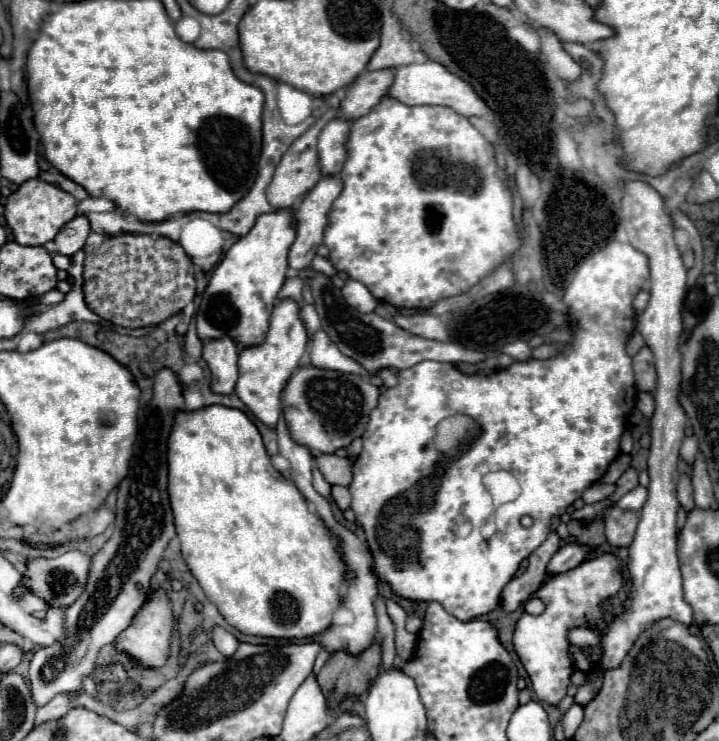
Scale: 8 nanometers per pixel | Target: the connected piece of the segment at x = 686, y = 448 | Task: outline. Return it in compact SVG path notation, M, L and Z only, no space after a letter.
M689 436L681 444L681 460L691 468L695 462L695 456L697 456L697 444L695 444L695 438Z

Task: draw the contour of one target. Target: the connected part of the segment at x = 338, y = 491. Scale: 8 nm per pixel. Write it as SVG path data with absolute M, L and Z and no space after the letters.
M333 486L331 488L331 498L335 500L335 504L341 508L341 510L347 510L349 504L351 504L351 494L347 488L343 486Z

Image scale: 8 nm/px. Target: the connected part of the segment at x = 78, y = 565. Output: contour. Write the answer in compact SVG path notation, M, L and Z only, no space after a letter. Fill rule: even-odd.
M69 550L55 560L37 558L27 562L23 586L55 606L69 606L83 590L89 564L91 558L79 550Z

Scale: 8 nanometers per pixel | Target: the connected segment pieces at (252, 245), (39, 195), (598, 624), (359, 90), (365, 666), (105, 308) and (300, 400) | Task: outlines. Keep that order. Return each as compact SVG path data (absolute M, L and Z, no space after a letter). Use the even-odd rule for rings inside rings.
M289 208L275 210L261 214L255 222L255 226L249 230L249 234L241 236L223 256L221 264L217 264L209 286L201 298L201 308L197 312L197 334L201 340L211 340L219 336L233 336L241 346L255 346L261 344L269 326L269 316L271 310L277 302L277 294L287 278L287 258L289 258L289 248L295 242L297 234L297 222L295 222L295 212Z
M39 178L27 180L27 184L21 184L7 198L7 204L5 204L5 220L13 230L15 242L23 246L43 246L45 242L53 240L57 232L75 216L77 216L77 200L69 192L49 182L43 182Z
M605 552L601 556L585 560L563 574L545 572L545 578L539 590L531 594L533 598L543 600L545 604L543 614L531 616L523 612L513 634L515 652L531 678L531 684L539 702L557 706L561 698L567 696L567 690L571 686L571 674L573 674L567 634L573 628L589 628L595 632L601 630L605 626L603 602L617 596L621 586L623 586L621 560L613 552Z
M393 68L375 70L375 72L369 72L367 76L359 78L347 90L347 96L339 108L339 116L355 120L355 118L361 118L367 112L371 112L371 108L375 108L383 98L389 96L393 78L395 78Z
M373 642L361 654L353 656L345 650L333 652L327 664L317 674L323 692L329 696L331 706L337 706L347 694L363 694L367 680L375 676L375 668L381 664L381 646Z
M111 236L85 258L83 290L87 306L123 328L157 326L177 316L195 298L195 266L185 250L169 238Z
M301 366L283 388L283 412L291 438L323 454L333 454L337 448L347 448L355 438L363 436L371 410L377 406L379 388L361 376Z

